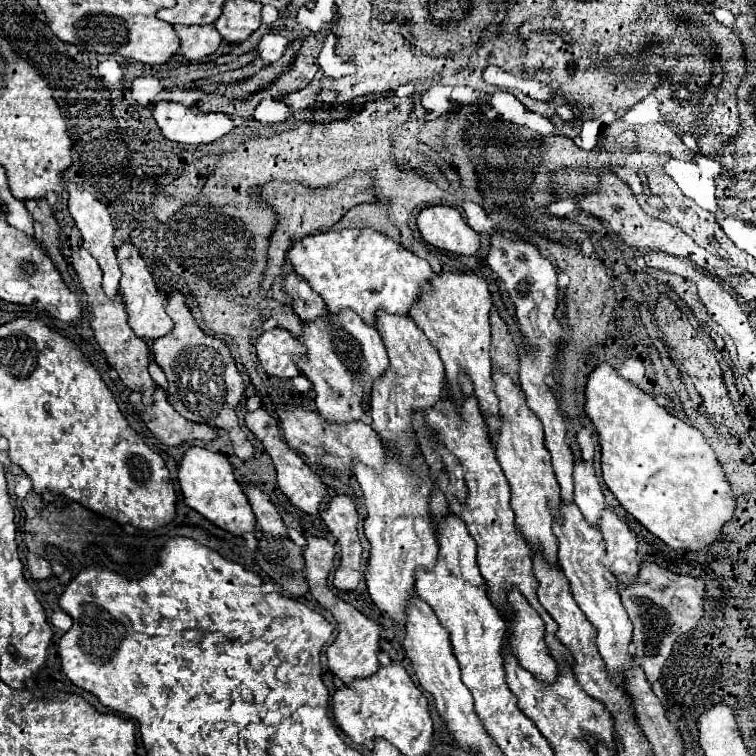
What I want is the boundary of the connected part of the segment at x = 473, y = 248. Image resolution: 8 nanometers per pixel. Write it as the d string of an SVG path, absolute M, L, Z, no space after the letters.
M446 204L424 208L418 214L418 230L428 244L440 250L472 256L480 248L480 234L464 222L456 208Z

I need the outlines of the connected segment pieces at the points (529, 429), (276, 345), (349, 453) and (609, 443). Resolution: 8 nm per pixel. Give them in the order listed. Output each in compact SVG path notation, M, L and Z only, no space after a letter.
M492 370L492 380L494 380L494 392L500 400L500 412L498 416L484 414L484 420L490 430L490 440L496 448L496 460L500 462L500 468L512 492L512 510L516 514L516 526L524 534L528 544L534 548L534 552L542 550L544 558L550 564L556 564L558 542L552 530L556 518L552 516L550 506L554 506L560 500L560 486L552 470L550 452L544 446L542 422L528 408L524 392L512 382L508 374L504 374L502 370Z
M274 328L256 340L256 356L268 374L294 378L300 374L294 356L304 356L304 344L300 344L290 332Z
M274 404L274 410L282 422L282 430L286 436L286 442L302 452L308 462L322 464L328 468L352 468L352 460L360 460L362 464L374 468L376 472L382 470L386 456L384 446L378 438L378 434L372 430L372 426L364 424L362 420L348 422L348 424L336 424L330 420L324 420L318 412L310 412L296 404Z
M600 364L588 376L586 414L600 434L604 484L626 512L630 512L648 532L674 550L698 552L720 540L722 526L734 516L736 498L732 496L732 486L716 458L716 452L704 440L700 430L668 414L650 394L620 378L608 364Z

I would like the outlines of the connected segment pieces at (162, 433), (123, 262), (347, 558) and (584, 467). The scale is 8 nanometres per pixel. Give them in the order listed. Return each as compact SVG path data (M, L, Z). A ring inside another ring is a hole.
M156 388L154 392L154 404L152 406L144 406L140 404L140 398L136 398L134 394L130 396L130 402L136 404L140 418L144 420L144 424L148 426L148 430L166 446L180 446L184 442L192 442L192 440L204 440L210 442L218 436L218 430L206 424L196 424L186 420L184 416L180 416L166 400L166 394Z
M124 244L118 250L118 264L120 264L120 270L122 270L120 292L122 292L124 308L126 308L126 314L128 314L128 324L134 330L134 334L138 338L142 338L144 342L154 342L156 338L162 338L168 332L172 332L174 322L166 314L166 296L158 292L158 288L152 280L152 274L148 272L146 262L140 258L136 246Z
M336 495L328 504L328 508L320 512L320 516L340 544L340 568L334 574L334 586L342 592L350 592L358 586L364 574L357 507L350 497Z
M576 460L572 478L574 478L574 502L578 504L588 524L598 526L600 512L606 508L606 502L604 502L604 494L600 490L598 478L592 468L592 460L590 462Z

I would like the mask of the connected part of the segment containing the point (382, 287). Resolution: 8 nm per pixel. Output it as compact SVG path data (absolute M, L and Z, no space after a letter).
M370 228L308 234L292 242L286 258L294 272L324 298L328 312L350 308L370 326L376 326L374 312L380 308L392 314L408 314L420 292L430 290L430 280L436 276L426 260Z

